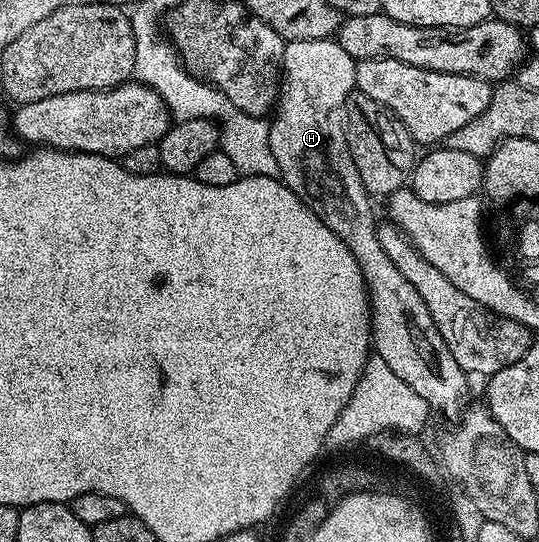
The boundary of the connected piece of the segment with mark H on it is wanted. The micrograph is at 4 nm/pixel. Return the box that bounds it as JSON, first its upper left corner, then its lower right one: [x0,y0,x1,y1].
[269,38,467,421]

